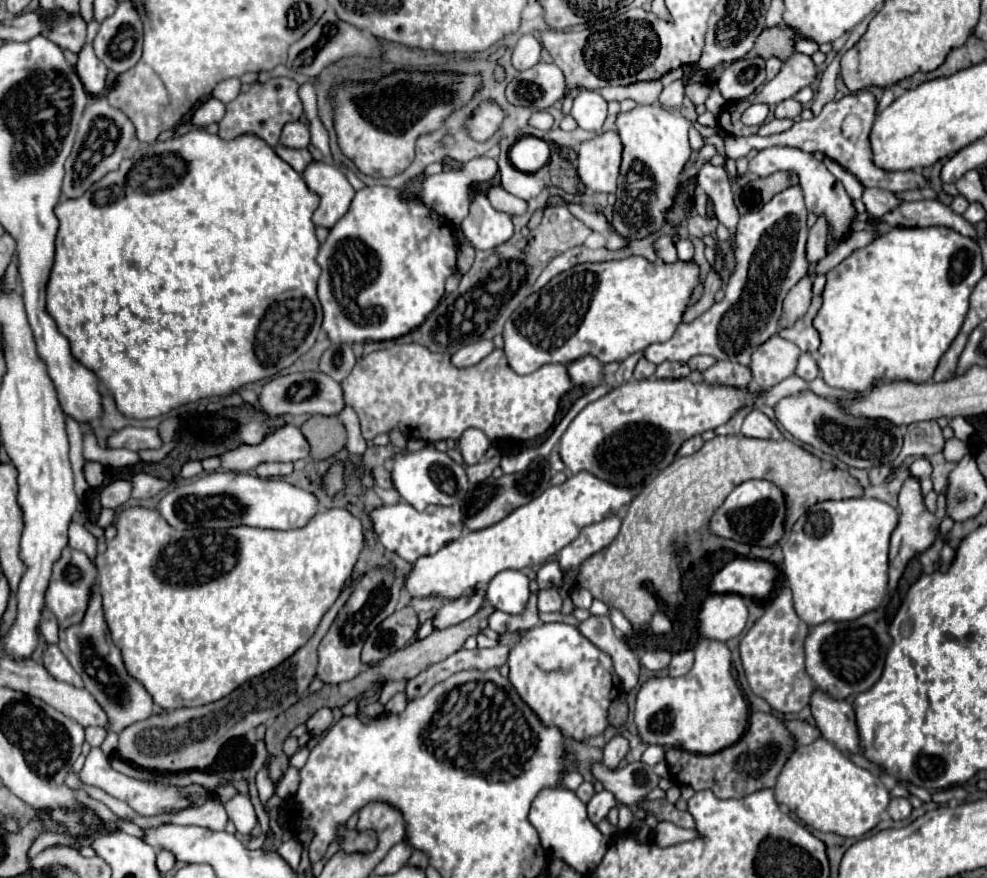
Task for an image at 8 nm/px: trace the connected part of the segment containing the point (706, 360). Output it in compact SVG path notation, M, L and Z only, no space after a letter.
M695 355L695 357L691 357L691 359L687 361L687 365L689 365L691 369L705 371L705 369L707 369L707 367L711 367L715 361L717 361L717 359L715 359L715 357L711 357L711 355Z

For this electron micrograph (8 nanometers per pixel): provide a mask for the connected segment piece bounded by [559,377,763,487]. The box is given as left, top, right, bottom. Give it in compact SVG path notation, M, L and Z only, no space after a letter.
M689 377L681 379L641 379L641 381L627 381L615 389L611 389L601 399L589 403L569 425L561 439L561 459L569 473L589 471L603 481L611 481L619 487L637 487L649 483L657 473L667 469L677 457L679 447L703 431L717 429L725 425L739 409L753 407L755 401L761 397L761 391L749 389L731 389L729 385L707 385L705 381L693 383Z

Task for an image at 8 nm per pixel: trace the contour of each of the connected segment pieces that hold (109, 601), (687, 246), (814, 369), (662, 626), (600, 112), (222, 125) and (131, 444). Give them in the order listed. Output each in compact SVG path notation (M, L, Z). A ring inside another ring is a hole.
M129 507L115 519L117 535L107 543L107 551L95 557L95 565L99 569L99 591L103 595L103 611L105 621L109 625L113 643L121 649L125 667L131 677L141 681L155 705L163 709L179 709L179 707L199 707L213 701L223 699L239 685L249 681L251 677L263 675L271 671L275 665L281 665L287 657L291 657L299 647L303 647L313 633L317 631L321 617L329 611L329 607L339 597L345 579L351 577L353 565L363 551L365 537L363 525L357 517L353 517L347 509L329 509L325 513L317 513L311 523L303 529L291 531L275 531L275 529L255 529L255 527L231 527L231 529L185 529L177 531L167 521L163 521L161 513L147 507Z
M679 239L675 243L675 247L677 247L677 253L679 253L681 261L689 261L693 257L693 243L689 239Z
M803 353L803 355L799 357L799 363L797 363L797 371L795 371L795 375L801 377L801 379L805 379L805 381L813 381L813 379L819 375L819 367L817 367L813 355Z
M655 613L655 617L651 619L651 629L655 635L665 635L671 631L671 621L663 613Z
M581 91L575 101L573 109L569 113L577 125L585 131L601 131L603 121L607 117L607 101L595 93L595 91Z
M273 77L265 83L259 83L259 81L251 83L249 91L239 93L237 99L225 105L227 111L225 111L225 117L219 121L219 137L235 139L237 135L253 133L261 137L263 141L267 141L267 145L275 147L279 143L283 125L291 121L299 121L301 115L305 113L301 97L299 97L299 87L301 85L289 77Z
M125 427L109 437L109 447L125 447L131 451L139 449L161 449L163 439L157 429L141 429L141 427Z

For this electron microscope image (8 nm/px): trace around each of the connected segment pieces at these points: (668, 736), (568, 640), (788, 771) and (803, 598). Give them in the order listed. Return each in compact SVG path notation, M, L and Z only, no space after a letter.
M701 639L695 663L683 677L659 677L641 685L635 701L635 725L645 745L677 747L691 753L717 753L735 745L747 731L749 707L731 675L731 651L721 641Z
M543 623L521 635L521 639L509 651L509 681L521 695L521 699L539 715L545 725L555 725L565 737L587 739L599 735L607 727L607 709L611 701L619 695L621 683L613 671L607 653L597 649L587 637L579 633L577 627L567 623Z
M819 737L811 745L791 749L777 777L775 799L817 831L861 837L879 823L879 817L887 809L891 797L879 775L857 767L833 743Z
M869 497L815 503L797 519L781 545L783 573L787 577L787 585L793 591L795 611L809 627L821 625L823 621L853 621L855 617L879 607L887 591L889 537L897 525L897 519L899 515L895 507Z

